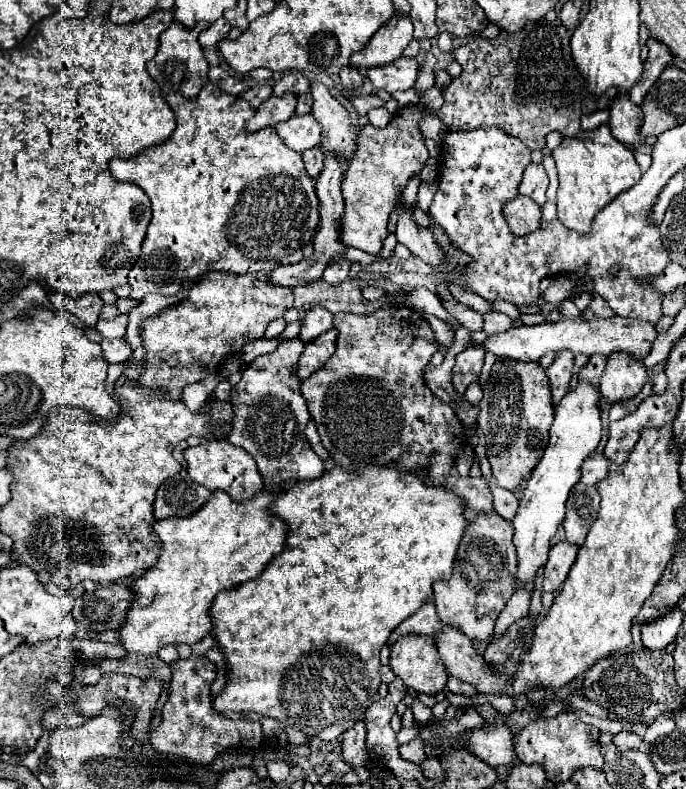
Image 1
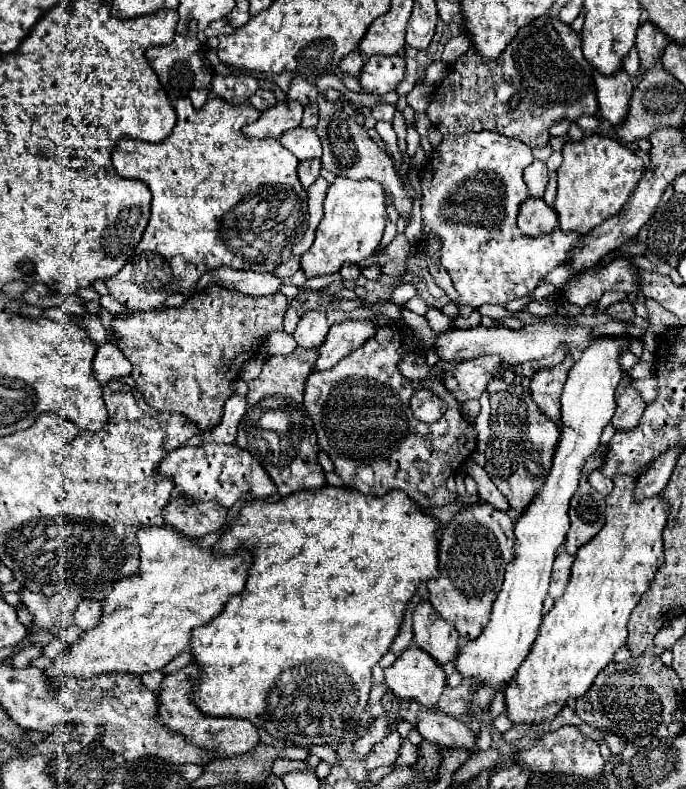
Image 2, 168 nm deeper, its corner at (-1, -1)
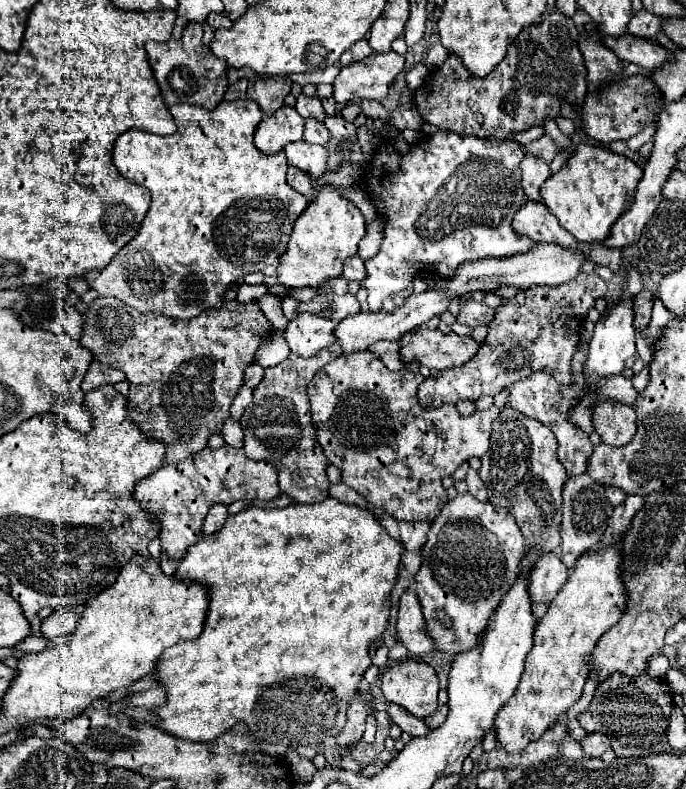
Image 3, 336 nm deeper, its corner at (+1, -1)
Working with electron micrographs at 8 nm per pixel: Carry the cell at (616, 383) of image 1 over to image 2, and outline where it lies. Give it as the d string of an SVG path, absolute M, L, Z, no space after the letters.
M626 373L616 389L616 413L612 425L616 429L634 429L640 423L640 417L646 409L644 399L632 385L632 377Z

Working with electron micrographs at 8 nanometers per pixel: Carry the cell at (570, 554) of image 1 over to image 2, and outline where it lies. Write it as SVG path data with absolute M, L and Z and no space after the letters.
M558 553L556 555L556 561L554 561L554 571L552 571L552 583L550 583L550 595L554 599L558 599L564 589L566 589L566 583L570 579L570 567L574 563L574 555L570 553Z

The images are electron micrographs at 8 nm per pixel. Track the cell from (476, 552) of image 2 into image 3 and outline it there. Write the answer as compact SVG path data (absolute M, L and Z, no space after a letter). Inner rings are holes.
M470 493L458 495L456 499L448 501L440 515L432 521L432 527L428 531L428 541L422 547L422 565L416 573L416 595L422 605L424 621L426 621L426 633L434 641L434 651L446 653L446 655L458 655L474 649L488 625L490 615L500 605L502 597L510 591L514 581L520 573L520 563L528 551L526 539L522 537L518 525L514 525L514 517L506 513L506 509L498 509L492 503L482 503ZM438 609L444 609L452 617L452 629L446 629L442 623L434 619L434 613Z

